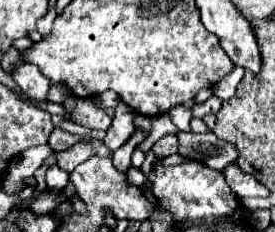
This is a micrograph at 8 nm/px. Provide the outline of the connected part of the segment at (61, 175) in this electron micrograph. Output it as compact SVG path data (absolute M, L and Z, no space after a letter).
M51 166L47 170L47 188L55 188L55 190L63 190L65 184L69 182L69 174L57 166Z

